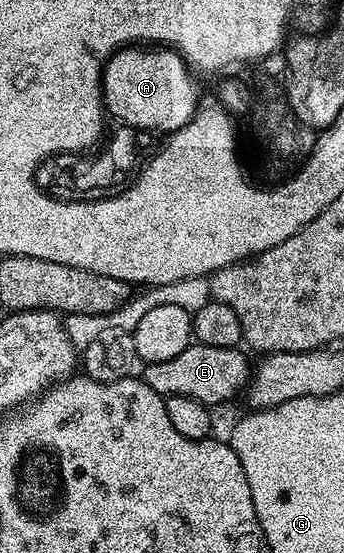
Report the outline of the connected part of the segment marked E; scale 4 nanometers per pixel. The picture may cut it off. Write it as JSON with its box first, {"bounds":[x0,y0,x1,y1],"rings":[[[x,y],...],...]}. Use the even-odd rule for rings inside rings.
{"bounds":[141,342,253,405],"rings":[[[192,342],[190,347],[185,348],[181,353],[177,353],[177,357],[173,357],[173,361],[146,364],[142,368],[144,371],[141,372],[141,378],[144,383],[149,385],[149,389],[153,389],[157,394],[164,397],[184,395],[208,405],[227,403],[238,391],[240,394],[246,388],[253,374],[252,364],[247,364],[247,359],[241,352],[242,350],[239,347],[218,347],[217,345]]]}

